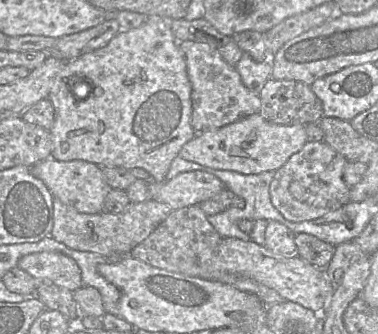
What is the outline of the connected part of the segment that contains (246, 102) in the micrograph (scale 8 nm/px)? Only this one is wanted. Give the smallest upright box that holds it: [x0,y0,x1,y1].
[179,41,261,133]

